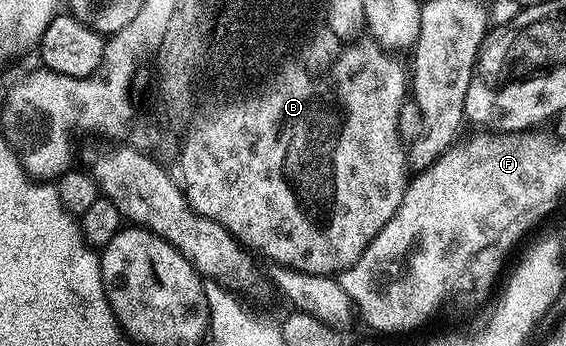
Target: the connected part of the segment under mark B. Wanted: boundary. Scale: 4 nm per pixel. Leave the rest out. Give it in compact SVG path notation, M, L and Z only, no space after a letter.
M350 43L343 51L343 61L338 61L321 75L299 72L295 81L282 81L271 89L263 91L259 97L250 97L247 101L234 101L226 105L215 117L207 116L182 142L181 156L176 165L182 168L181 184L184 186L186 201L197 211L199 217L207 217L220 223L251 254L259 258L267 257L274 265L284 265L288 269L304 271L313 277L340 275L348 267L352 267L364 255L368 243L376 239L376 235L396 215L400 203L404 199L404 191L408 184L408 166L406 164L407 146L398 130L398 116L402 102L408 97L408 69L397 61L377 43L360 45Z

